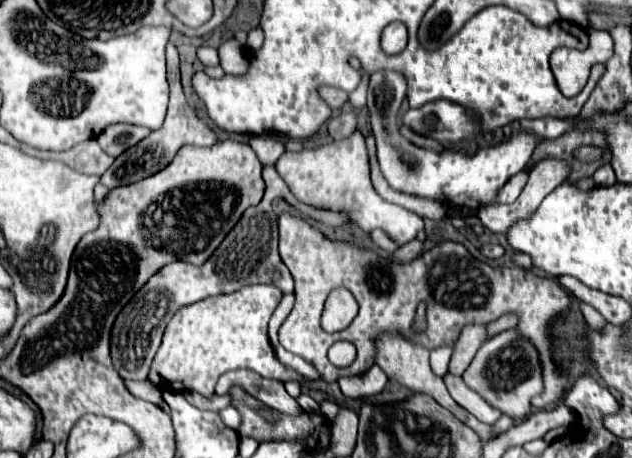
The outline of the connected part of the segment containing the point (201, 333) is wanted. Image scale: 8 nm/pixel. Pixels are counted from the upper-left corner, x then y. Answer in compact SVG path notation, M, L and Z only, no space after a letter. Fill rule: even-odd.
M248 285L230 295L208 297L178 310L166 325L162 345L151 366L151 371L160 375L160 387L196 391L210 399L216 379L234 367L250 367L268 379L302 381L302 375L278 365L268 339L268 319L280 299L282 291L274 285Z

